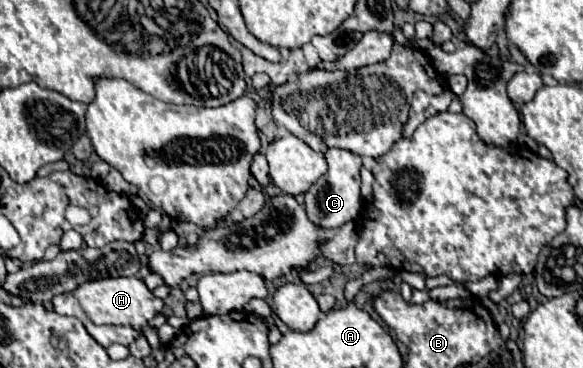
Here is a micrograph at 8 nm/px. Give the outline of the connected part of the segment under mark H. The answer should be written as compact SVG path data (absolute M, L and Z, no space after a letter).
M105 278L105 280L97 280L97 282L87 282L85 286L79 286L73 296L79 300L81 308L87 312L87 316L91 318L93 324L111 324L111 326L131 326L135 328L139 334L143 334L149 342L149 346L155 348L163 348L157 328L153 328L149 324L149 320L153 320L157 314L163 312L165 302L157 296L153 296L153 292L147 290L147 286L139 280L139 278Z

